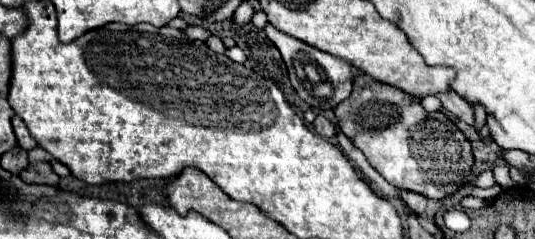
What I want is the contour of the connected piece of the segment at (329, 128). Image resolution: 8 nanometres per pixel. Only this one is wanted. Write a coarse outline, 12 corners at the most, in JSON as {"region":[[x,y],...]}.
{"region":[[323,114],[315,118],[315,132],[333,138],[337,126]]}

